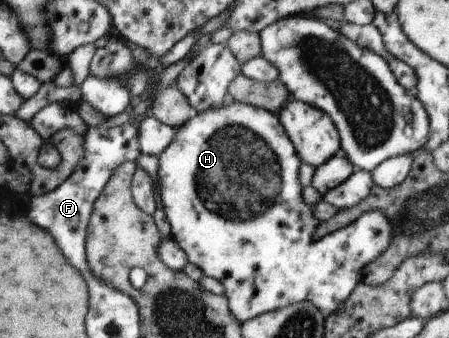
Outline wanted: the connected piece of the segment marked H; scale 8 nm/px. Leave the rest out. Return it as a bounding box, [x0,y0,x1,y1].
[155,99,391,322]

